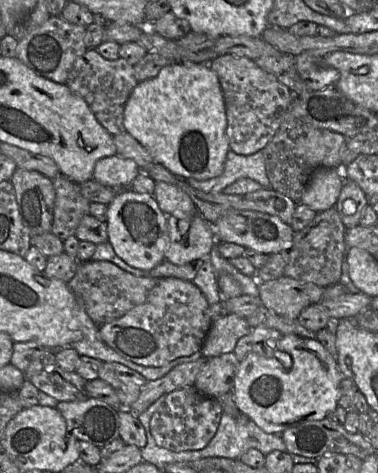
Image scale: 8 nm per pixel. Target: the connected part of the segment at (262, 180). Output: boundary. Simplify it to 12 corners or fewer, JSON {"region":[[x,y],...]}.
{"region":[[229,150],[223,172],[209,180],[177,177],[205,193],[240,179],[270,189],[263,151],[243,156]]}

